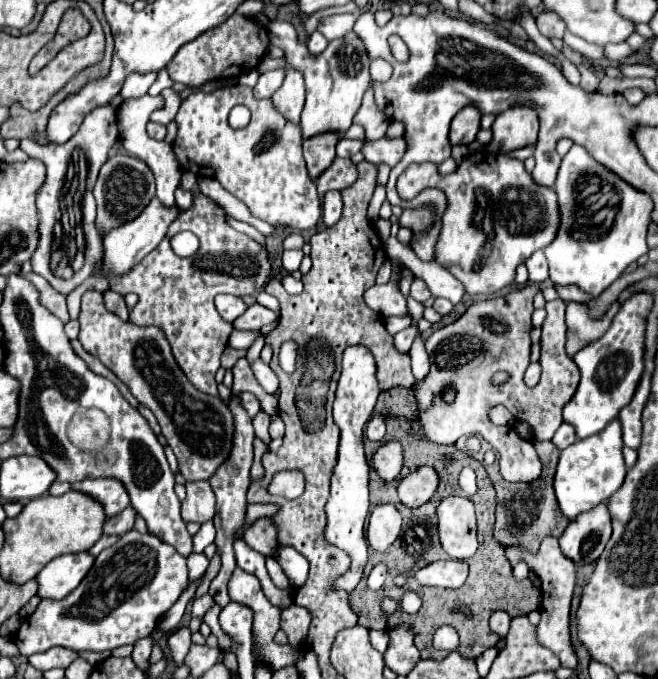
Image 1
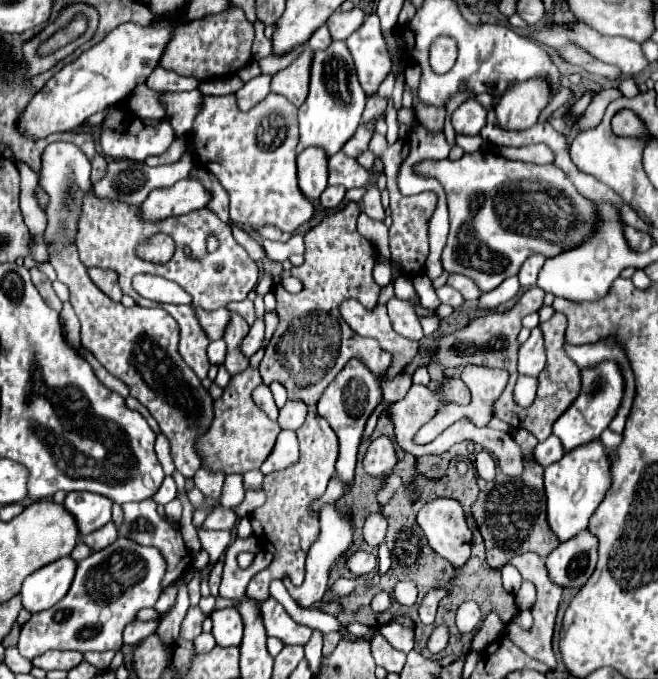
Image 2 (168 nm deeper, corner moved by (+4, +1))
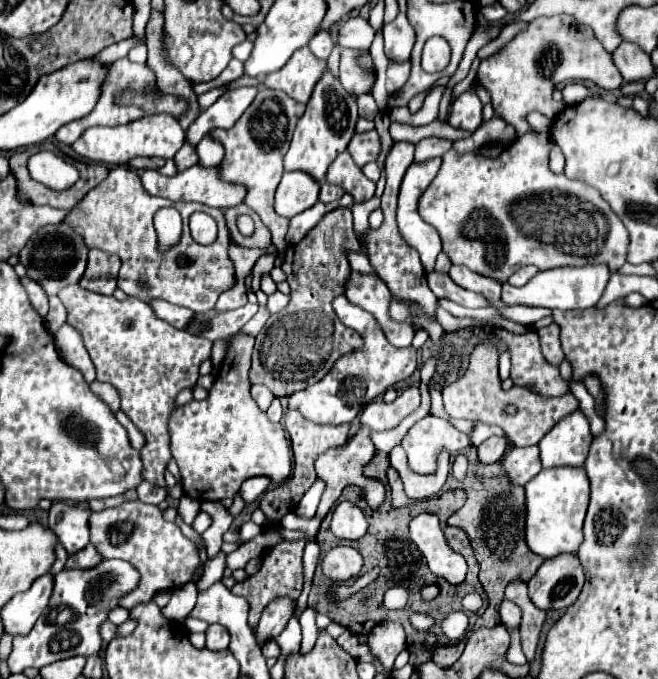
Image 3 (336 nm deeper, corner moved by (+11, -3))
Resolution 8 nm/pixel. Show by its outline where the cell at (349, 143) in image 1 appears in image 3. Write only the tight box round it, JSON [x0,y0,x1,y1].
[347,130,381,166]

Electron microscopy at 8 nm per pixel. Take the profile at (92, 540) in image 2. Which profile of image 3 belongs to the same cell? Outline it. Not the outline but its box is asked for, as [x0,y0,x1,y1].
[67,544,103,568]

